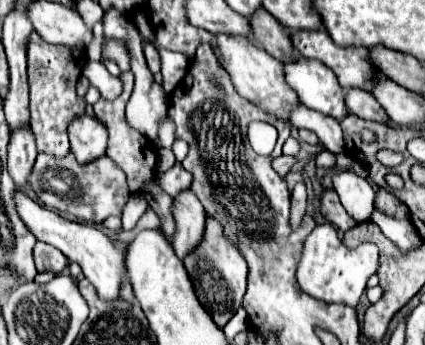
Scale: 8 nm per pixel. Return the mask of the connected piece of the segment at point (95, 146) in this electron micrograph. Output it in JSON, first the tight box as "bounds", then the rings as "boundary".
{"bounds":[68,114,108,164],"boundary":[[[88,114],[78,116],[70,124],[68,134],[70,134],[72,154],[76,156],[76,160],[80,164],[90,164],[96,158],[106,154],[108,132],[106,132],[104,124],[98,118],[92,118]]]}

